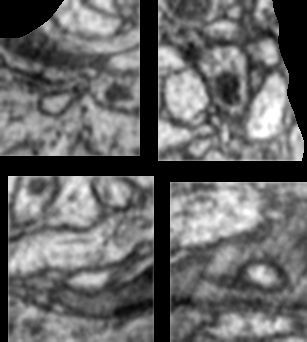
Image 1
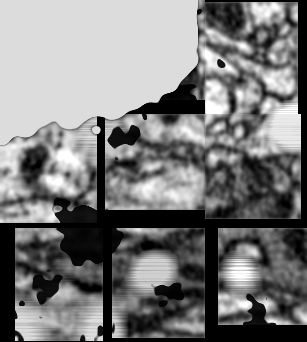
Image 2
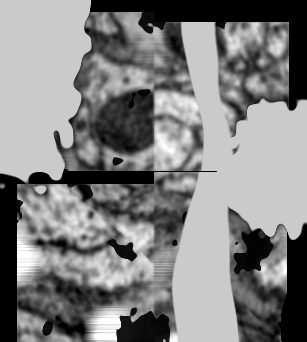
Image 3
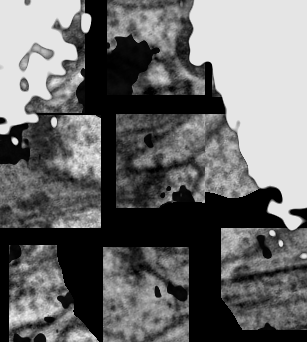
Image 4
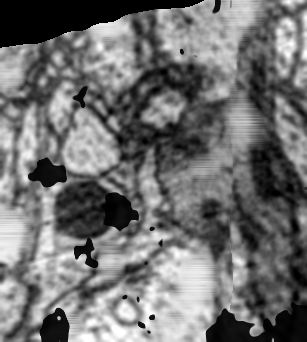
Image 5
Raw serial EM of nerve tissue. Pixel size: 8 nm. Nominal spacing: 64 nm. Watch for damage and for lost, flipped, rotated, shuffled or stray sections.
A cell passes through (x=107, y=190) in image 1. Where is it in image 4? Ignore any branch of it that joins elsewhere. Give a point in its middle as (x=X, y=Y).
(x=182, y=269)

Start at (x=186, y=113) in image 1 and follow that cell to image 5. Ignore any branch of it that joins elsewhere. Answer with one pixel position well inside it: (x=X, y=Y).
(x=90, y=146)

